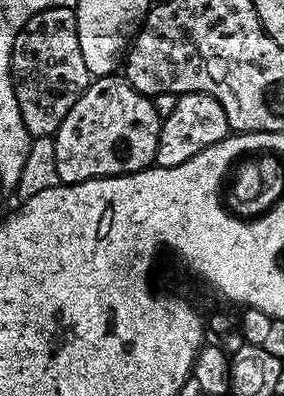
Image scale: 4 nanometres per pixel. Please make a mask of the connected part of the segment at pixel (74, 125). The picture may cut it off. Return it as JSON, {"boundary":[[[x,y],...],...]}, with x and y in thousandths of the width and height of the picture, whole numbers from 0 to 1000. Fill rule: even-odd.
{"boundary":[[[440,194],[331,197],[190,336],[183,422],[201,457],[243,465],[317,449],[394,449],[539,419],[567,321],[532,250],[479,232]]]}

